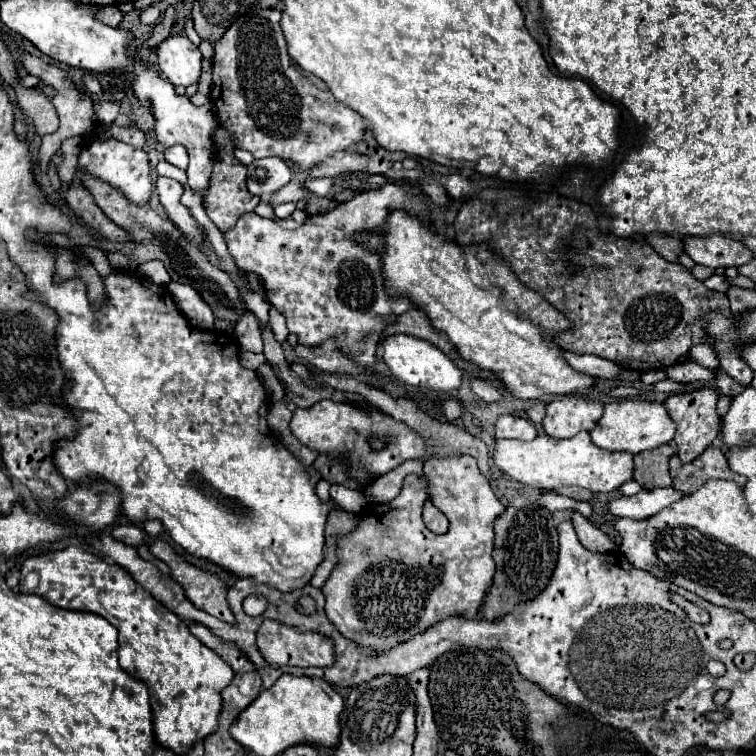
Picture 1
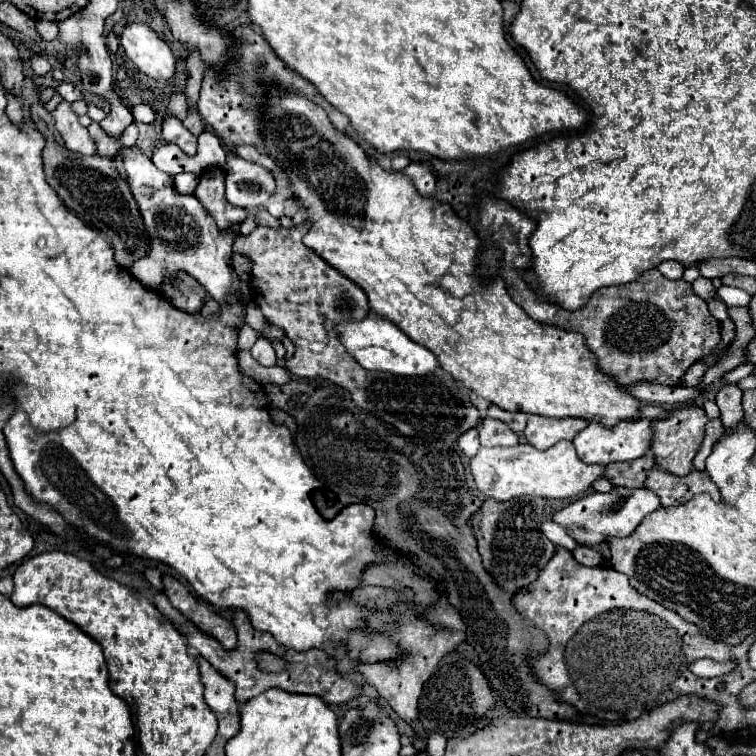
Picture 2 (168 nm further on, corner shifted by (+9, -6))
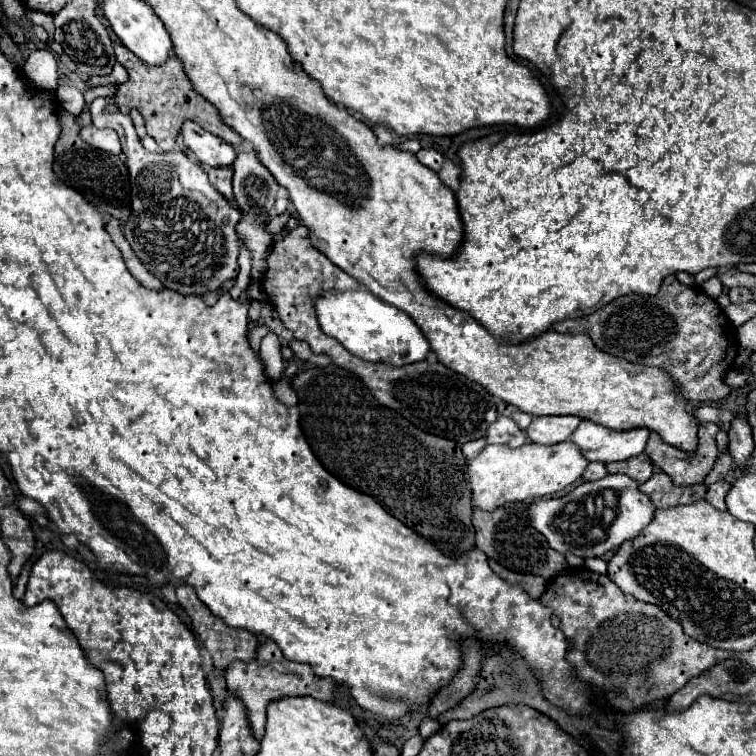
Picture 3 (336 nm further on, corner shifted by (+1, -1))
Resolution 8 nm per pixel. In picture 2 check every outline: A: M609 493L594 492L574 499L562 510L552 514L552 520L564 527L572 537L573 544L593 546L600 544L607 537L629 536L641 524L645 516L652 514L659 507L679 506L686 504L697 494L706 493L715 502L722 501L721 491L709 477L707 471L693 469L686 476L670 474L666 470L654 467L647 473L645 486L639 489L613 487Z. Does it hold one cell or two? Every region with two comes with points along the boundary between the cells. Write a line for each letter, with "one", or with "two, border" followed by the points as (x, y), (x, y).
A: two, border (643, 487), (650, 489), (659, 498), (661, 506)

